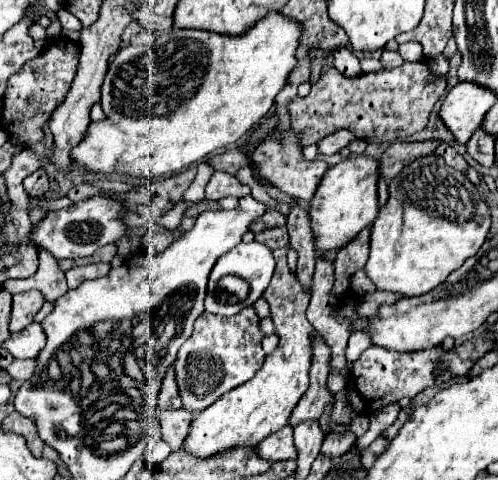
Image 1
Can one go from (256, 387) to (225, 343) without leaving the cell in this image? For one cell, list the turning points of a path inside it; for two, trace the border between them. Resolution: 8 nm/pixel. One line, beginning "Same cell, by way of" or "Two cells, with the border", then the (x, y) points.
Two cells, with the border (205, 409), (211, 407), (211, 404), (214, 404), (221, 396), (226, 395), (233, 388), (238, 388), (251, 380), (261, 369), (266, 355)

